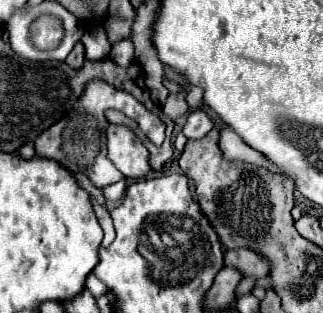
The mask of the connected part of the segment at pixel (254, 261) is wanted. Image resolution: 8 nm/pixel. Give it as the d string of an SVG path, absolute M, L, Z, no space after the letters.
M230 249L226 251L224 255L224 263L228 267L236 267L242 277L266 277L268 271L270 271L270 263L266 257L254 253L254 251L248 251L248 249Z

